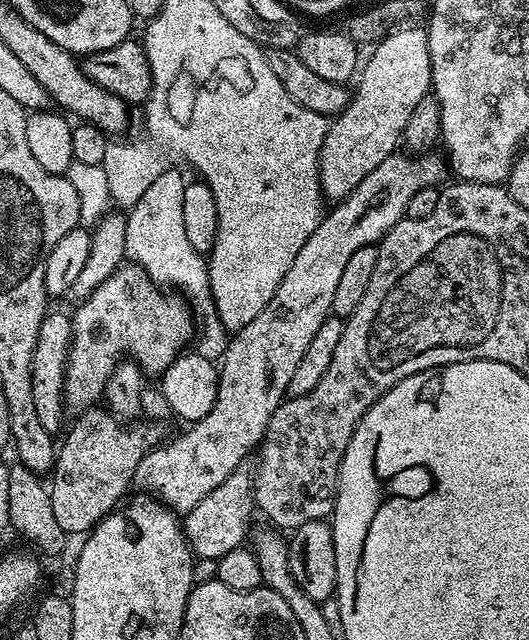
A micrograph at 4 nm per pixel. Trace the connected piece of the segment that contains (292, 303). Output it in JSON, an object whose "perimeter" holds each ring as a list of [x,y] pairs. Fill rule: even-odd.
{"perimeter":[[[393,153],[374,169],[374,173],[366,173],[366,177],[342,200],[335,204],[336,207],[327,212],[321,218],[318,229],[306,237],[306,245],[298,249],[298,257],[290,264],[286,277],[282,277],[282,285],[270,297],[266,309],[250,321],[250,325],[235,332],[228,340],[228,348],[222,362],[219,364],[220,384],[218,385],[218,397],[214,401],[214,409],[206,413],[197,423],[191,424],[181,433],[177,439],[165,442],[159,447],[147,451],[144,459],[136,470],[135,486],[141,487],[141,492],[147,493],[151,498],[157,499],[164,506],[169,507],[174,513],[186,513],[206,497],[206,493],[214,493],[230,473],[241,470],[244,458],[255,452],[264,440],[264,434],[268,428],[270,417],[280,408],[288,395],[290,377],[294,377],[294,369],[298,369],[298,361],[306,357],[306,349],[310,349],[310,341],[314,341],[314,333],[322,329],[322,325],[330,318],[332,302],[334,301],[334,288],[342,278],[346,269],[346,261],[358,249],[379,244],[385,233],[391,229],[399,219],[408,214],[410,197],[418,193],[423,187],[436,187],[443,184],[449,178],[450,168],[445,156],[424,153],[419,157],[411,154]]]}

